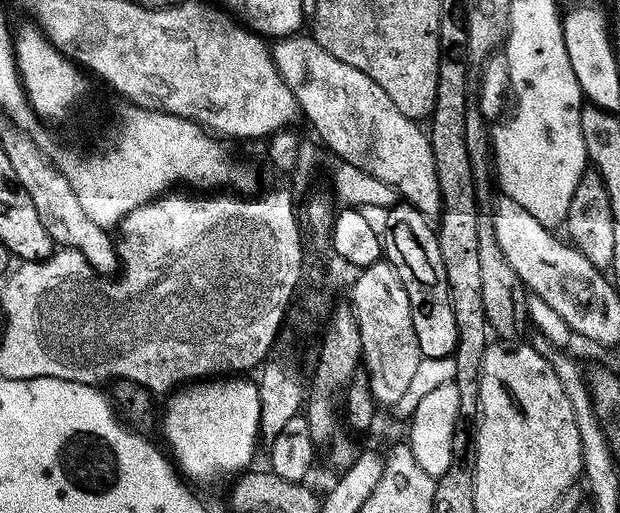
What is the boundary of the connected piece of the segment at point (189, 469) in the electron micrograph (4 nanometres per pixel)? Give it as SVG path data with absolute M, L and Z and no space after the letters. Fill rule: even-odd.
M201 378L175 389L167 400L168 405L164 408L164 440L168 443L167 451L179 475L185 481L191 482L197 489L212 488L223 476L231 472L240 474L252 464L252 455L261 439L258 388L253 381L248 381L248 378Z

